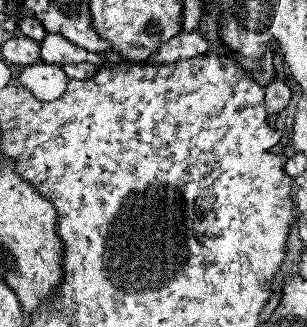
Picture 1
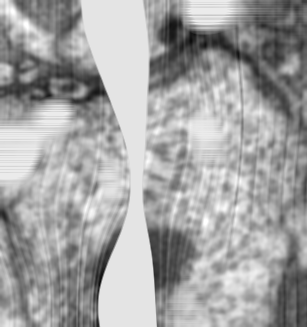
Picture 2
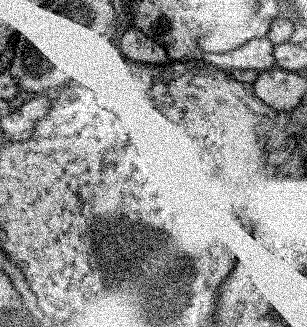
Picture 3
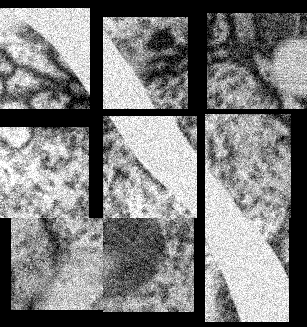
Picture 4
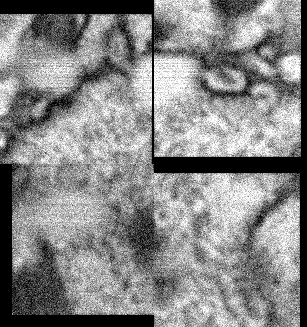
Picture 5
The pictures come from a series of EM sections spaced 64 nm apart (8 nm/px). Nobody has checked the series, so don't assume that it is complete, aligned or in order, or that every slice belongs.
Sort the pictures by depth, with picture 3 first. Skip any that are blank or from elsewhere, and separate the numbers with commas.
3, 1, 4, 5, 2

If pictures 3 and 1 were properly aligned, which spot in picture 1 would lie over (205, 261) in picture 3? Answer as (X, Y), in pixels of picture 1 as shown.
(89, 220)

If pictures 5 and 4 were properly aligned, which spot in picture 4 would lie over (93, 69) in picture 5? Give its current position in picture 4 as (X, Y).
(239, 50)

